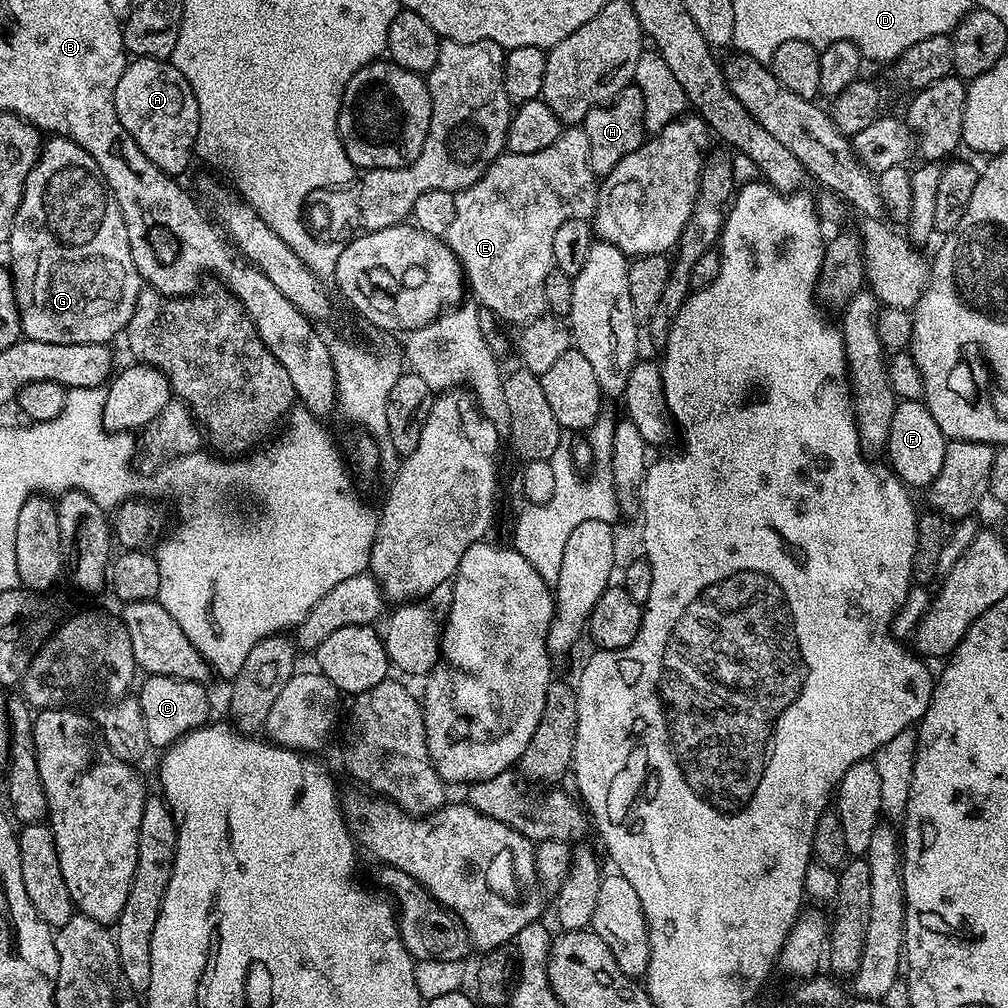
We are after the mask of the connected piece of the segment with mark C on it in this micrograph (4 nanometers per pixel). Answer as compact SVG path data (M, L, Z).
M145 675L143 679L138 699L149 749L166 749L175 740L181 740L188 732L193 732L195 728L205 727L209 723L208 711L211 710L212 704L208 701L208 692L201 681L149 675Z

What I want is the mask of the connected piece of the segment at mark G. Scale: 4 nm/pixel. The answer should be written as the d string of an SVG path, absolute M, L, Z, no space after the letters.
M59 134L53 135L52 140L43 145L40 156L36 159L36 165L30 170L30 174L24 183L22 202L16 211L16 217L12 223L12 229L8 235L6 251L12 259L10 271L16 286L16 307L20 309L20 330L29 340L38 342L62 342L63 344L108 344L116 335L127 329L130 318L134 314L134 302L138 300L138 294L142 287L142 281L138 270L134 266L134 258L130 254L130 238L126 238L126 222L122 218L122 210L102 174L98 170L98 162L89 154L87 149L78 146L73 140Z

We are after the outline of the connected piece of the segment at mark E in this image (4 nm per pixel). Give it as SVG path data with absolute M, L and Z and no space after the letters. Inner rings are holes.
M568 126L553 144L538 154L508 152L484 171L474 186L454 195L454 218L446 237L448 248L460 260L467 287L481 309L490 311L497 321L509 320L523 326L545 315L546 274L554 270L554 233L567 220L588 220L596 211L600 184L590 166L590 138L583 127Z

